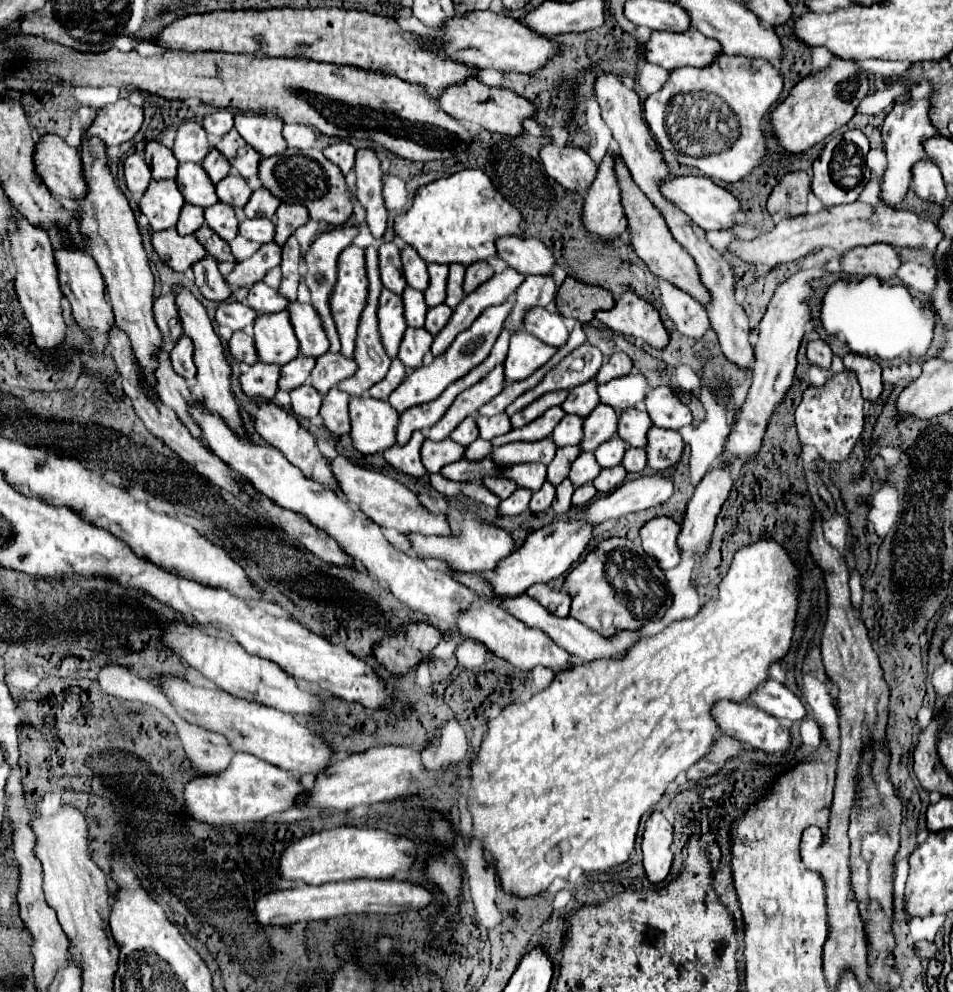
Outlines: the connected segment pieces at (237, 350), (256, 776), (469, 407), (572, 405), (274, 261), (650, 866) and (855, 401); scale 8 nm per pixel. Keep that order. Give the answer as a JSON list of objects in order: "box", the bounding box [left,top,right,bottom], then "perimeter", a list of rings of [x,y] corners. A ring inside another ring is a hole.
[{"box":[230,332,258,364],"perimeter":[[[234,332],[232,340],[230,340],[230,354],[236,360],[246,362],[246,364],[256,364],[258,362],[254,340],[246,332]]]},{"box":[182,752,300,826],"perimeter":[[[236,752],[230,766],[218,774],[198,776],[184,786],[182,800],[186,806],[186,816],[210,826],[232,826],[248,820],[260,820],[272,812],[282,812],[294,806],[296,794],[300,794],[300,784],[290,778],[288,772],[244,752]]]},{"box":[426,364,504,442],"perimeter":[[[498,364],[492,372],[488,372],[488,376],[484,376],[478,384],[474,384],[472,388],[464,390],[462,394],[456,396],[456,400],[452,402],[452,406],[448,408],[448,412],[440,418],[438,424],[434,424],[430,430],[426,430],[426,438],[440,442],[444,438],[450,436],[450,432],[470,414],[474,414],[480,406],[484,406],[486,402],[490,402],[496,394],[500,394],[500,390],[504,388],[504,366]]]},{"box":[562,378,600,418],"perimeter":[[[596,378],[588,380],[588,382],[580,384],[580,386],[574,386],[574,388],[570,390],[568,398],[566,398],[564,404],[562,404],[564,412],[568,412],[568,414],[578,414],[578,416],[586,418],[586,416],[598,406],[598,402],[600,402],[600,396],[596,394],[596,386],[598,386]]]},{"box":[226,242,282,288],"perimeter":[[[276,242],[262,244],[252,258],[236,264],[236,268],[226,276],[226,282],[230,286],[252,288],[256,282],[260,282],[266,276],[268,270],[280,264],[280,254],[282,254],[282,248]]]},{"box":[642,812,672,884],"perimeter":[[[654,812],[642,836],[642,854],[644,854],[644,870],[652,884],[658,884],[666,878],[672,864],[672,824],[660,814]]]},{"box":[796,386,864,462],"perimeter":[[[824,386],[806,388],[802,402],[796,408],[796,428],[800,442],[814,446],[826,462],[846,460],[864,428],[862,404],[864,398],[860,392],[824,392]]]}]

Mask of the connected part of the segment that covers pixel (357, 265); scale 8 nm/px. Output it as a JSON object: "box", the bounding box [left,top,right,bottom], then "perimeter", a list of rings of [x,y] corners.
{"box":[330,246,368,358],"perimeter":[[[348,246],[338,258],[338,282],[330,298],[330,310],[340,334],[342,354],[346,358],[354,358],[356,348],[356,326],[360,324],[360,310],[364,310],[364,302],[368,300],[368,276],[364,266],[364,250],[358,246]]]}

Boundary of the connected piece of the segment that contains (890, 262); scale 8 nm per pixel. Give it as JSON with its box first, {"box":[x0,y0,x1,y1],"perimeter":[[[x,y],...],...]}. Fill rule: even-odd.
{"box":[840,244,900,278],"perimeter":[[[890,244],[856,246],[840,258],[840,268],[848,276],[874,274],[878,278],[890,278],[896,274],[898,266],[900,266],[898,252]]]}

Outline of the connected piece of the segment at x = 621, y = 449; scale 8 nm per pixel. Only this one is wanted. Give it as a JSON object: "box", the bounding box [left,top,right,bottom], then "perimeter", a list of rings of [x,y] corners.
{"box":[594,438,626,468],"perimeter":[[[610,438],[608,442],[600,444],[594,452],[598,464],[602,468],[612,468],[612,466],[618,466],[622,464],[622,458],[624,458],[624,452],[626,452],[626,442],[622,438]]]}

